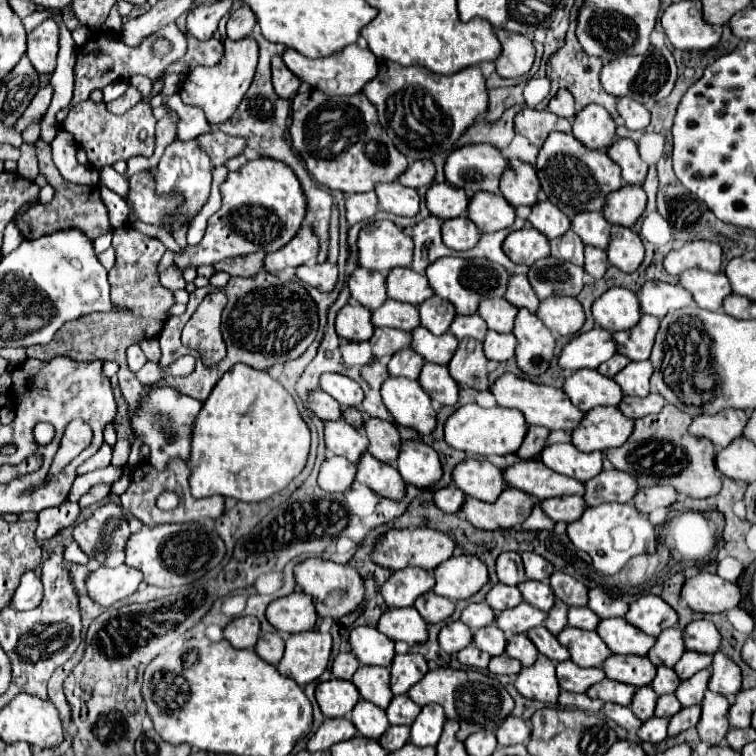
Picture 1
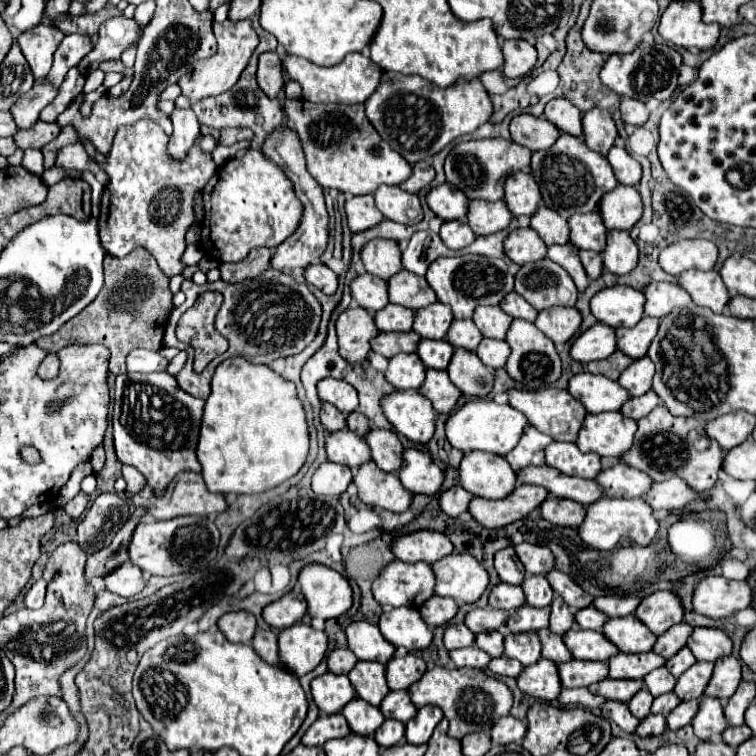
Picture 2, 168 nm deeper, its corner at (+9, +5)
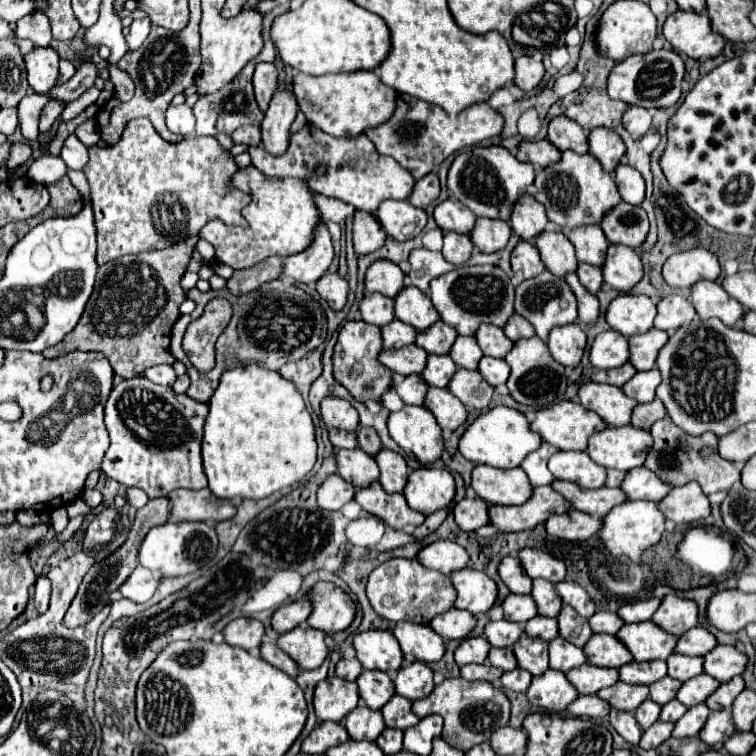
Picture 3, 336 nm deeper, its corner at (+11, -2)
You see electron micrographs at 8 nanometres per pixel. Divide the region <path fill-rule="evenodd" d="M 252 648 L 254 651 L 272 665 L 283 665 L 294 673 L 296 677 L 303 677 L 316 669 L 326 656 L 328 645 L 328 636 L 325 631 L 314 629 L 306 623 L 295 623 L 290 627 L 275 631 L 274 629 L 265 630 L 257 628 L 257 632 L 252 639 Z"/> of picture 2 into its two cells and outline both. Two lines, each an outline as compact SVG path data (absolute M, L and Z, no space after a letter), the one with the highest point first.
M302 622L277 631L277 639L281 665L296 677L316 669L329 649L326 632Z
M257 628L257 632L252 639L252 648L254 651L272 665L280 665L280 656L278 650L277 631L274 629L265 630Z

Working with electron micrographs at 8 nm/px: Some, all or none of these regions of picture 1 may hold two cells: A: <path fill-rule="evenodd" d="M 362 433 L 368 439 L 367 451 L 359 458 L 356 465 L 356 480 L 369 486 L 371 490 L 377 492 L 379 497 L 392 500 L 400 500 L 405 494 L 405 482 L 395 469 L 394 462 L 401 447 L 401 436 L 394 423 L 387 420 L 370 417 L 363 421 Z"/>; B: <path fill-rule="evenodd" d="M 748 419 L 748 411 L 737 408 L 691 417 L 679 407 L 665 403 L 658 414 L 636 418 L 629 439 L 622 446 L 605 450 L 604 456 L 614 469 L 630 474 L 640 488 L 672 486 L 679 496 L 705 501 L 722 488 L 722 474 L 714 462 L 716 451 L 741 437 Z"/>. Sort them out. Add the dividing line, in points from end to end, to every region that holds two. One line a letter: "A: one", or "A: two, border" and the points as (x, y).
A: two, border (367, 451), (382, 461), (393, 464)
B: two, border (692, 417), (687, 426), (688, 432), (697, 437), (705, 437), (716, 450)

